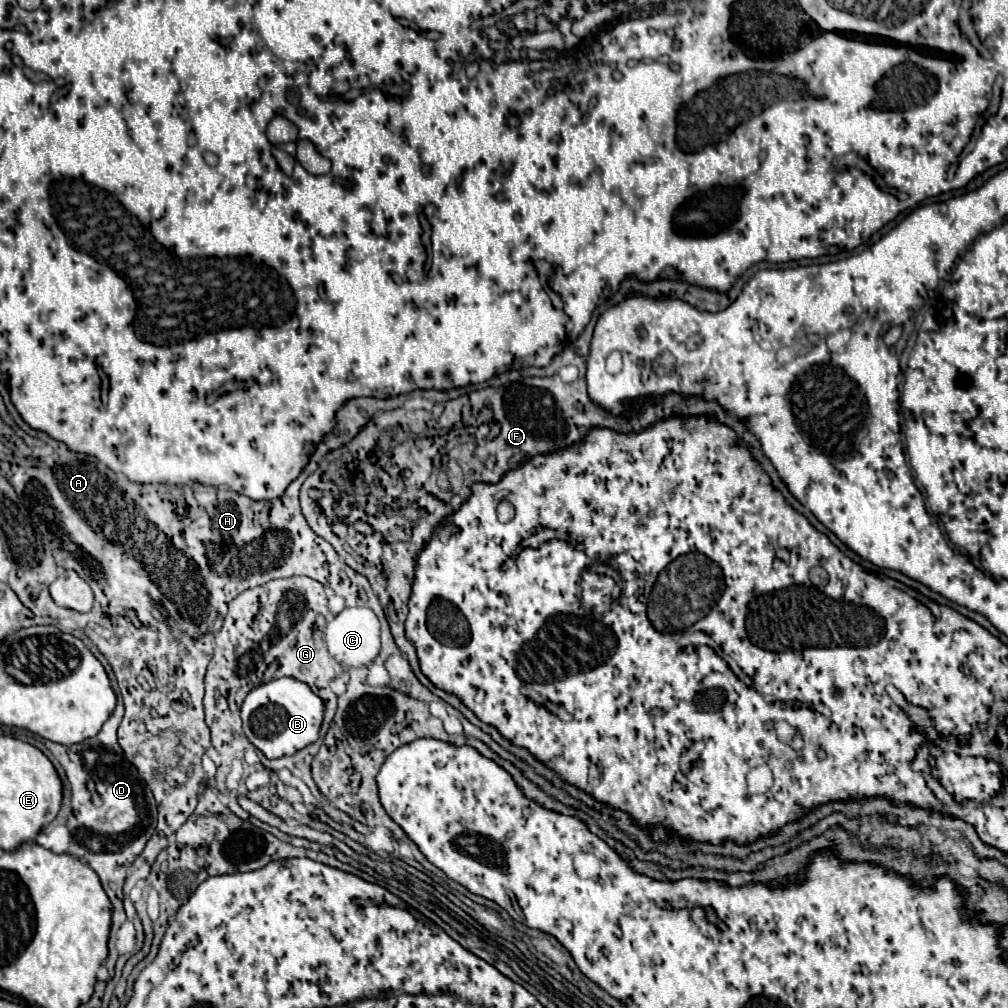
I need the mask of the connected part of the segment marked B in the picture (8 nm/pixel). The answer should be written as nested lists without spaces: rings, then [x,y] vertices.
[[[278,678],[254,688],[242,708],[242,730],[246,738],[270,760],[292,756],[298,750],[318,740],[320,724],[324,718],[322,700],[308,688],[308,684],[294,678]]]

